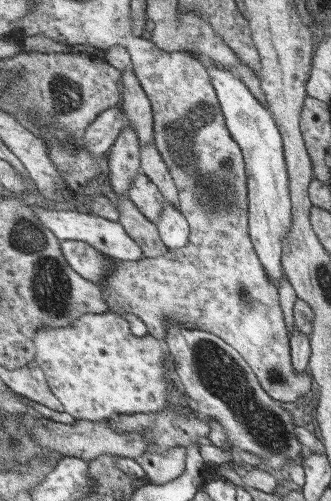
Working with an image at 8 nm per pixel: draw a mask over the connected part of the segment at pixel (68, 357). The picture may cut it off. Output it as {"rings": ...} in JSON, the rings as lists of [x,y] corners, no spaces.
{"rings":[[[110,312],[101,314],[82,314],[76,321],[71,322],[67,326],[51,327],[40,326],[37,329],[36,337],[33,338],[34,350],[36,352],[34,363],[42,370],[48,386],[52,389],[52,393],[56,395],[60,403],[63,405],[63,412],[69,413],[74,419],[96,420],[108,419],[112,414],[131,414],[131,413],[147,413],[159,412],[168,406],[169,386],[166,386],[165,362],[167,361],[167,353],[164,349],[162,341],[158,341],[150,334],[138,337],[134,335],[128,327],[128,322],[121,316],[121,313]]]}

